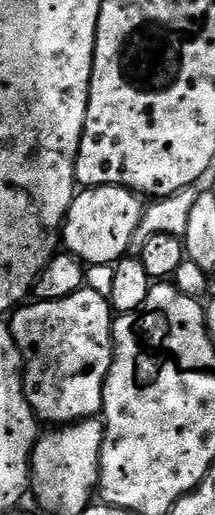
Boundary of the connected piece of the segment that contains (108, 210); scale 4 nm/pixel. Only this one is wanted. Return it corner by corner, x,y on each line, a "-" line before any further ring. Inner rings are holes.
96,186
95,188
82,188
75,195
70,209
62,222
61,243
65,251
82,261
83,265
92,264
117,264
131,251
130,243
136,234
136,226
140,226
140,218
144,211
143,197
136,192
130,192
127,188
120,186

